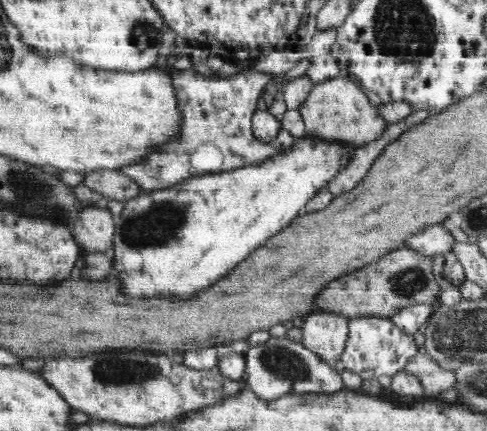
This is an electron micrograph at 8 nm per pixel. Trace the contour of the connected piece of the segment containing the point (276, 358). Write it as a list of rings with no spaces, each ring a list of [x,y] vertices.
[[[269,336],[263,344],[253,344],[244,354],[248,388],[265,400],[277,400],[285,395],[331,394],[344,389],[337,368],[325,362],[289,336]]]

